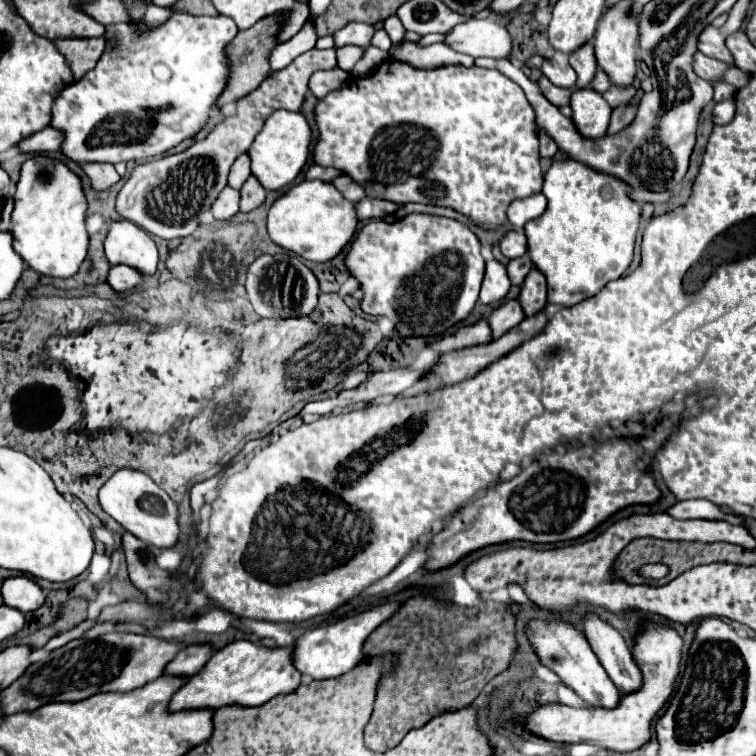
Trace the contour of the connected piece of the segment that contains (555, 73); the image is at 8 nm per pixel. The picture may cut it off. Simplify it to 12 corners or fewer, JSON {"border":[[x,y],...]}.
{"border":[[554,59],[542,63],[542,73],[558,87],[574,87],[576,73]]}

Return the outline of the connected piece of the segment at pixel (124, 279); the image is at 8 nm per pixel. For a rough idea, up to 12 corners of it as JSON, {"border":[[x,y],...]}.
{"border":[[114,265],[108,271],[106,283],[124,293],[142,281],[136,269]]}

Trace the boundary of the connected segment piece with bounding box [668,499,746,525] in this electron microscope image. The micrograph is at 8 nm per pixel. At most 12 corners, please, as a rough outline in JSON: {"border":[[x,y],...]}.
{"border":[[706,499],[678,501],[676,519],[708,519],[741,525],[744,516],[724,513]]}

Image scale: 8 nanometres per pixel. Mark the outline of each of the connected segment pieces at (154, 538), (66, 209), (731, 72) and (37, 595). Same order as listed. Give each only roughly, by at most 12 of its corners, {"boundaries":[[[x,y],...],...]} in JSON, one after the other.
{"boundaries":[[[118,469],[100,507],[140,541],[178,541],[178,507],[146,473]],[[38,155],[22,165],[12,247],[40,275],[86,259],[82,181]],[[737,67],[727,71],[727,83],[746,86],[749,75]],[[28,577],[2,585],[6,605],[22,613],[44,605],[42,589]]]}

